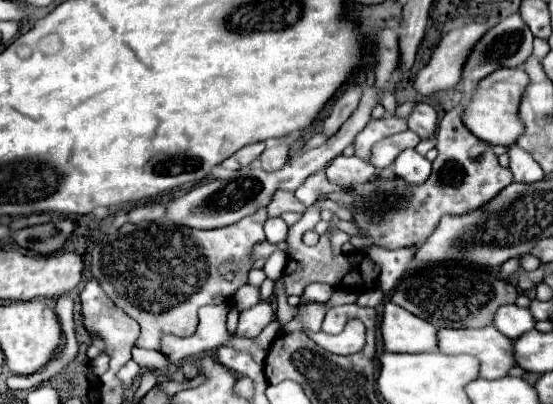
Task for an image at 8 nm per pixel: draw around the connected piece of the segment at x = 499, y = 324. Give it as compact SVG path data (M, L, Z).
M506 305L498 309L498 313L494 315L494 327L500 333L506 333L506 337L510 339L518 339L520 335L532 331L534 325L536 325L536 319L532 317L530 309L524 309L518 305Z

